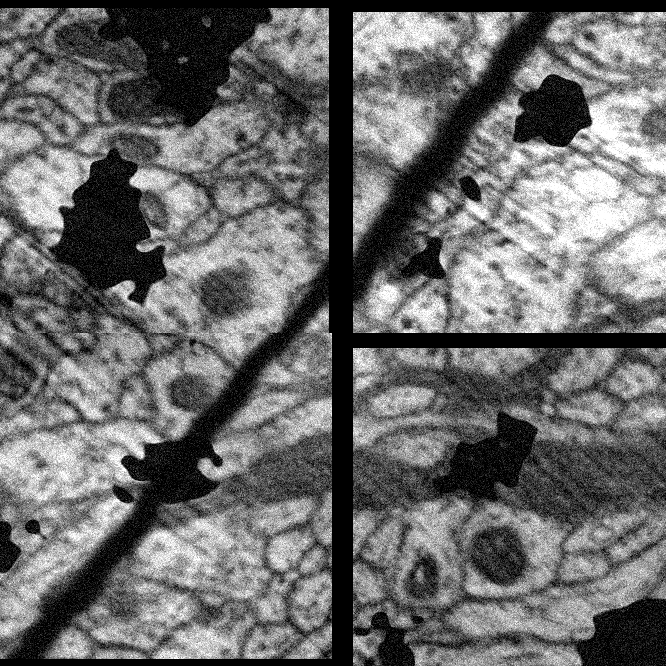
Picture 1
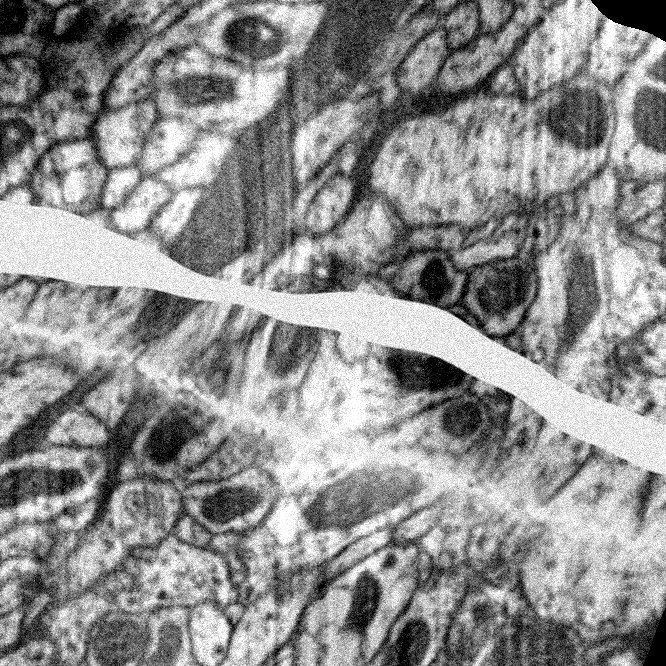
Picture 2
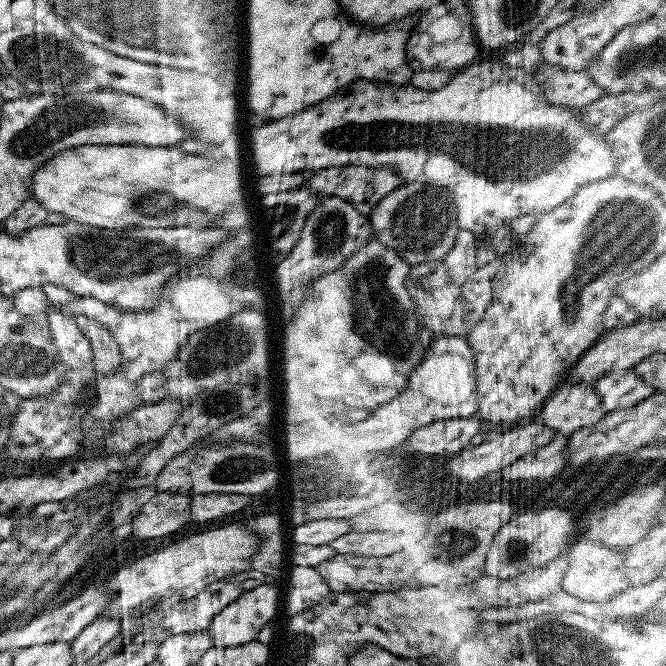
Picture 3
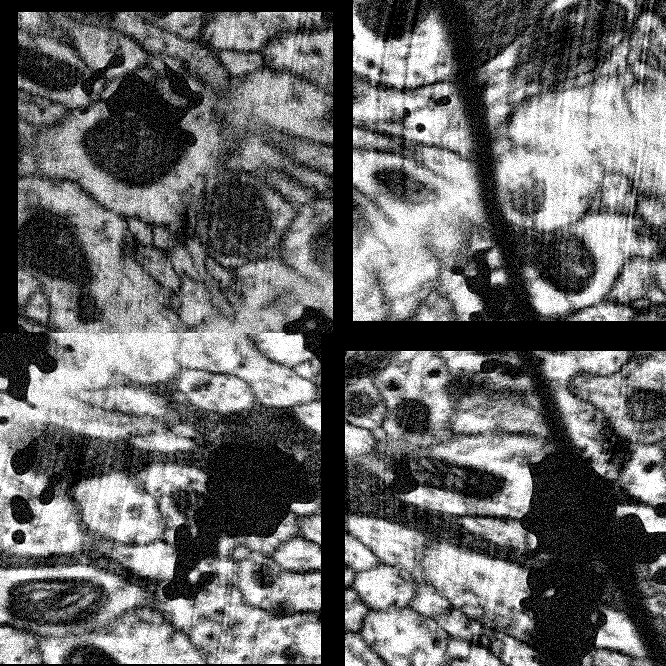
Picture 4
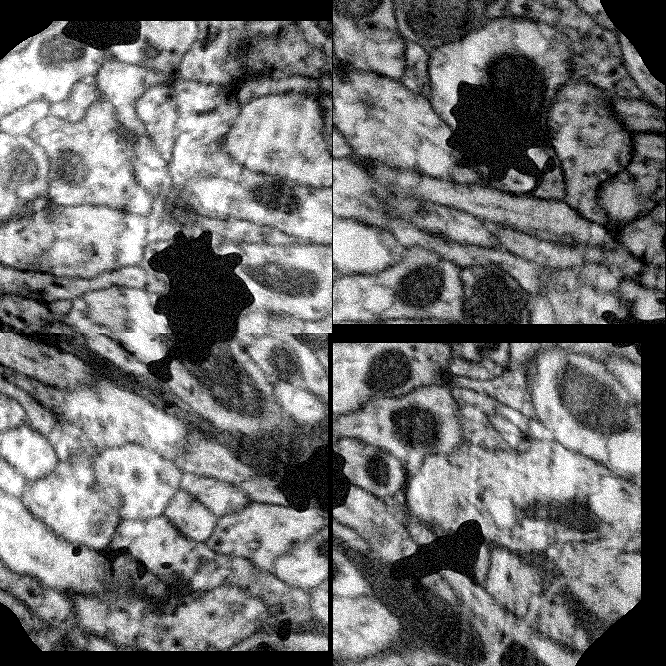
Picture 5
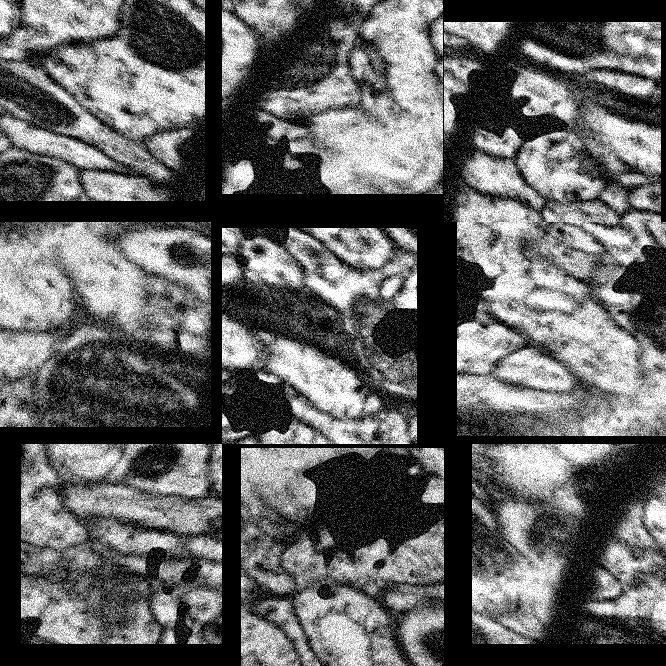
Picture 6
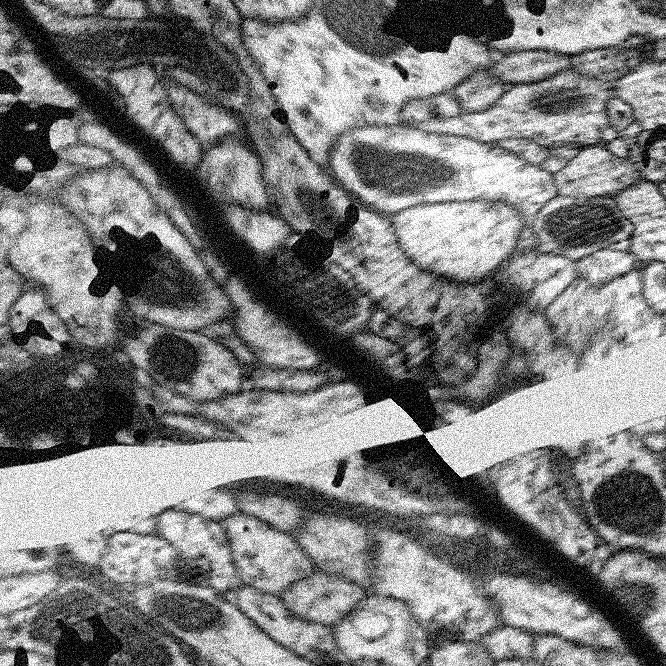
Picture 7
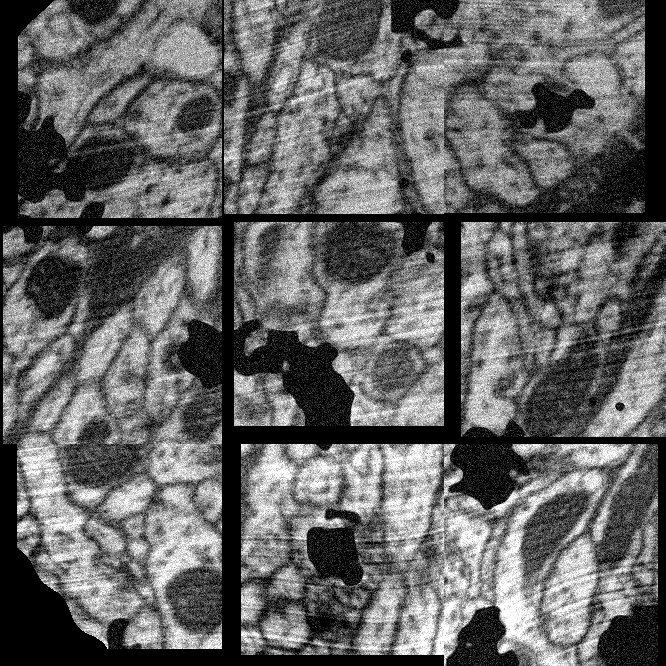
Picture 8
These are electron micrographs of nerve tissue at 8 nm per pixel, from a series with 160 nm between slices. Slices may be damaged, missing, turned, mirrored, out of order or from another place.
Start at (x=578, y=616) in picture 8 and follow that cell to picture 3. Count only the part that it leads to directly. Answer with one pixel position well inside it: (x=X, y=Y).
(x=121, y=186)

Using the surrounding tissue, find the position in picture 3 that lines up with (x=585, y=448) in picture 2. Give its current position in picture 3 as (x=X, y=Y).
(x=367, y=81)

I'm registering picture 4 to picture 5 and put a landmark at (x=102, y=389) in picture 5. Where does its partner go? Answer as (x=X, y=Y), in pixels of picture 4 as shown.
(x=464, y=564)

